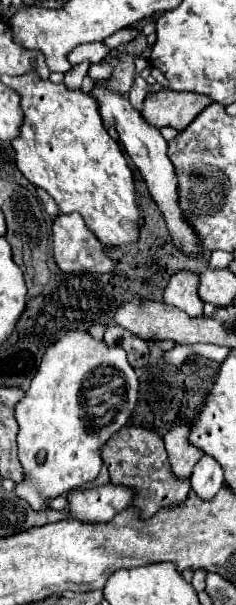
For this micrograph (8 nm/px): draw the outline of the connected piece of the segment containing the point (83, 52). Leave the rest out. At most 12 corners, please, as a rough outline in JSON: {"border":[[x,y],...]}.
{"border":[[83,43],[69,53],[73,65],[99,63],[109,49],[101,43]]}

